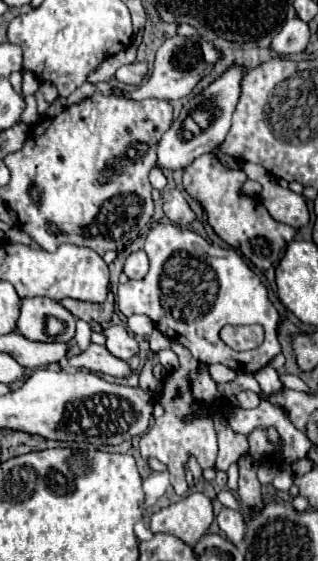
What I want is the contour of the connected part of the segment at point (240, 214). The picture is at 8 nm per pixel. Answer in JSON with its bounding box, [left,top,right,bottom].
[184,153,296,271]

